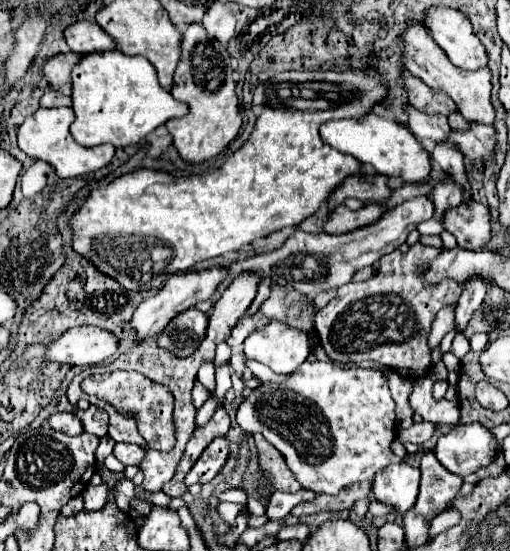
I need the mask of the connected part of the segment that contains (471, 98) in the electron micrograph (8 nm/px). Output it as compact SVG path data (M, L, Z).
M408 21L408 27L402 33L402 67L408 69L412 75L420 77L432 89L446 91L454 99L458 111L464 115L466 121L492 125L494 107L490 103L490 71L486 67L478 71L462 71L454 67L454 63L446 59L446 53L438 47L438 43L434 43L434 39L430 39L430 35L426 35L422 25L418 25L416 21Z

